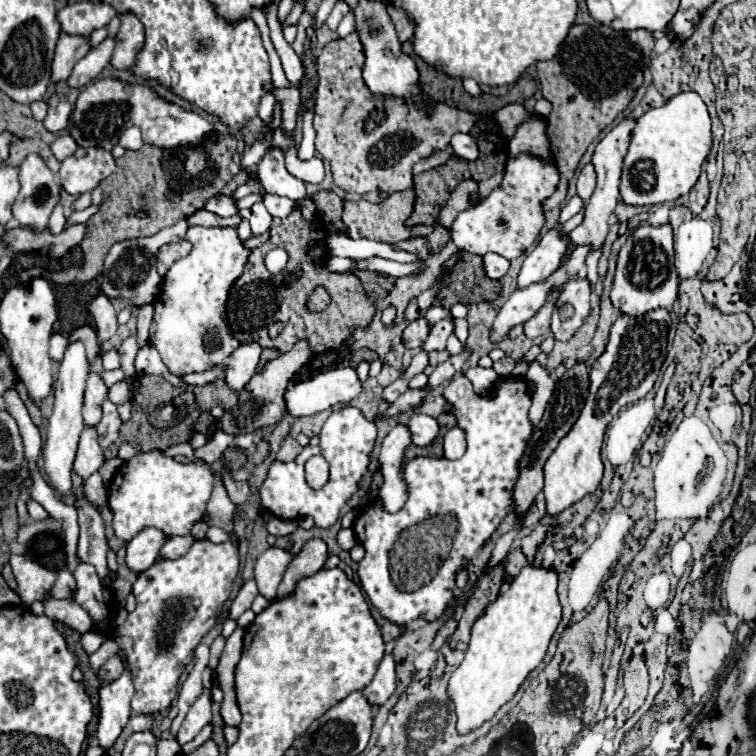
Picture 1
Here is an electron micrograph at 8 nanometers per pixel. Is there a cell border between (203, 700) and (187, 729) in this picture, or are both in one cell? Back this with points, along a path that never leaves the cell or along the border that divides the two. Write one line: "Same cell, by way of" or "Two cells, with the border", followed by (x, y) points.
Same cell, by way of (202, 717)

